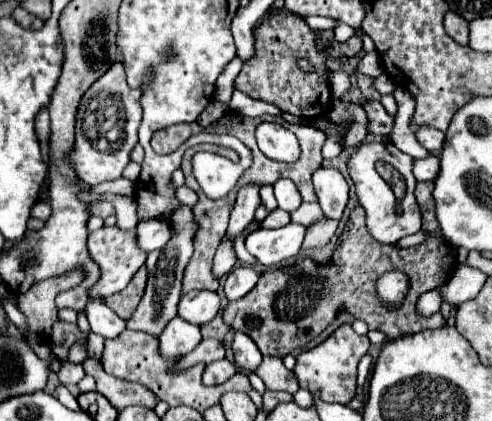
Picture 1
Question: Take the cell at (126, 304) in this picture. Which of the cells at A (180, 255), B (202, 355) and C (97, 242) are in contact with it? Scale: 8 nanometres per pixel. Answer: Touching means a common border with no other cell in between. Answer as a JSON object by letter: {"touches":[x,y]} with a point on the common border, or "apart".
{"A":{"touches":[142,294]},"B":"apart","C":{"touches":[132,276]}}

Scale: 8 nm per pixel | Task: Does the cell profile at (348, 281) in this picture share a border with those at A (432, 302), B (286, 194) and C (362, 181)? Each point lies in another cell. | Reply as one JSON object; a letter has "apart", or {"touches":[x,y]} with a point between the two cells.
{"A":{"touches":[417,301]},"B":"apart","C":{"touches":[369,231]}}

